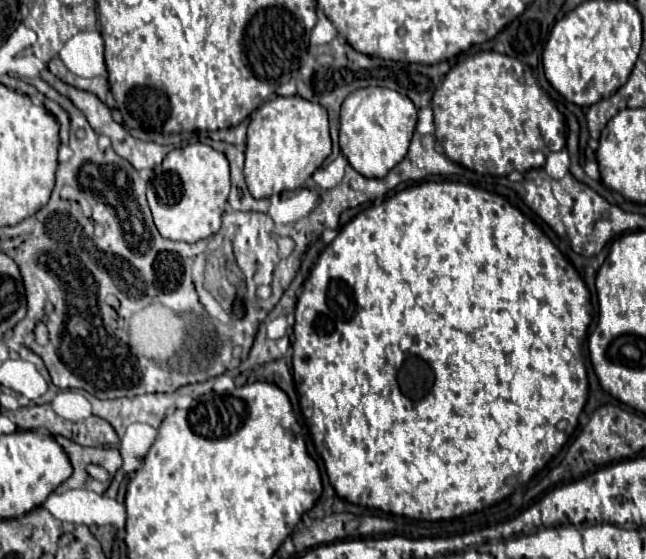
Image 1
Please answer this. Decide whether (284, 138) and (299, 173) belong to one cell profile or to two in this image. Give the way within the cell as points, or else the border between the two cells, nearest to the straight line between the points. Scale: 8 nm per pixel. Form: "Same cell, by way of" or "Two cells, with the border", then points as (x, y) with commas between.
Same cell, by way of (294, 155)

